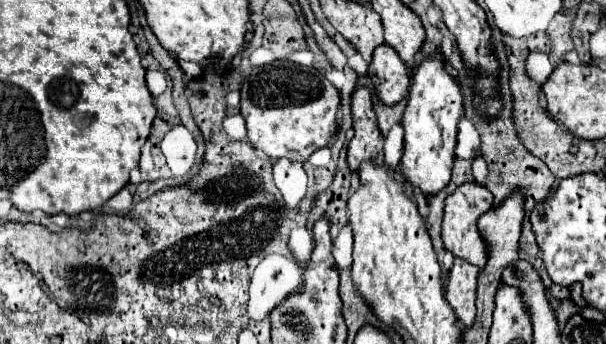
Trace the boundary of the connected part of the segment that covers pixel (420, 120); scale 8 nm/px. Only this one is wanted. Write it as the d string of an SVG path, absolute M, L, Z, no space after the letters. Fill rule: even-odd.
M430 56L422 60L412 74L408 106L402 118L402 126L406 132L402 166L406 180L412 186L418 186L426 196L440 192L450 182L456 132L462 118L464 118L462 88L446 70L446 60L442 56Z

